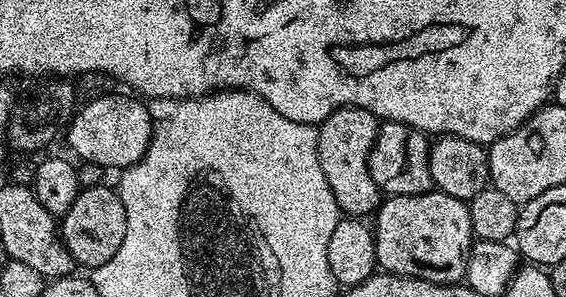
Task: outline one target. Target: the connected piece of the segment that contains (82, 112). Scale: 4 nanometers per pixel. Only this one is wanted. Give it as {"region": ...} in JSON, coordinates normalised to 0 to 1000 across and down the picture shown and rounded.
{"region":[[[182,316],[134,367],[115,441],[124,515],[134,535],[178,552],[191,576],[216,579],[256,525],[267,481],[267,377],[244,343],[244,327],[224,316]]]}

